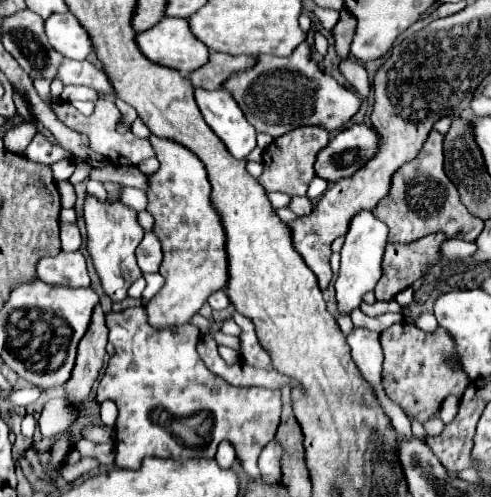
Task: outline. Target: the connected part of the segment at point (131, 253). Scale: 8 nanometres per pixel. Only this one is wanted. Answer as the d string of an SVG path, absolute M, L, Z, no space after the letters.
M87 195L85 199L85 223L87 223L87 249L91 253L93 265L101 279L101 287L111 301L123 301L127 289L143 273L135 259L135 249L143 239L143 227L137 223L137 211L125 207L121 201L101 203Z

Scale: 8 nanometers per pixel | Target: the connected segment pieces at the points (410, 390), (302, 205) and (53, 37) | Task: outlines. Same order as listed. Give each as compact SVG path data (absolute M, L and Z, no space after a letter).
M399 321L381 333L383 347L383 389L389 399L399 403L407 415L417 417L421 423L435 417L441 401L447 395L463 395L467 383L467 375L463 375L463 367L459 367L459 355L455 355L455 343L451 343L451 335L437 327L433 333L425 333L417 329L413 323Z
M293 197L293 201L291 201L291 205L289 205L289 209L293 209L299 217L303 217L303 215L309 215L311 211L313 211L313 201L311 199L307 199L307 197Z
M69 11L63 15L47 17L45 33L55 51L59 51L67 59L83 61L93 51L89 35Z

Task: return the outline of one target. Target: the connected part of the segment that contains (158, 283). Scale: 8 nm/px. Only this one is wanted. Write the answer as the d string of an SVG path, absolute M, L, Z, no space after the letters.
M153 273L153 275L143 275L145 281L147 281L147 287L143 291L143 299L149 301L161 287L163 287L163 277L159 273Z

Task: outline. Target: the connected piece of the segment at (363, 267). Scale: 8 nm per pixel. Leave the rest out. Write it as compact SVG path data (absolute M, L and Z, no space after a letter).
M359 211L345 235L345 243L341 249L341 269L335 281L337 291L337 315L349 315L353 309L359 309L363 303L363 295L373 291L381 277L381 259L387 245L387 225L377 219L371 211Z

